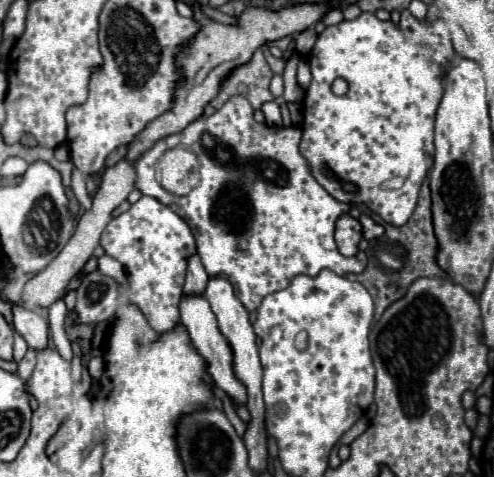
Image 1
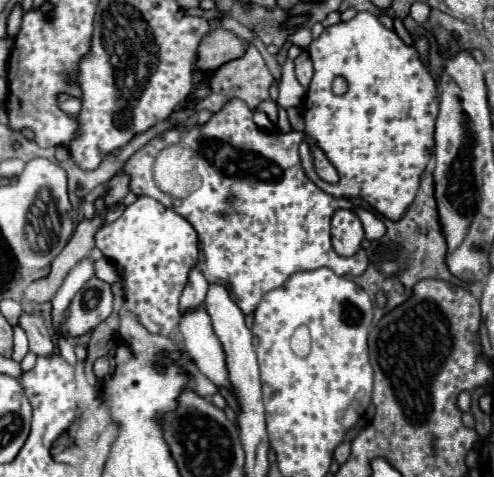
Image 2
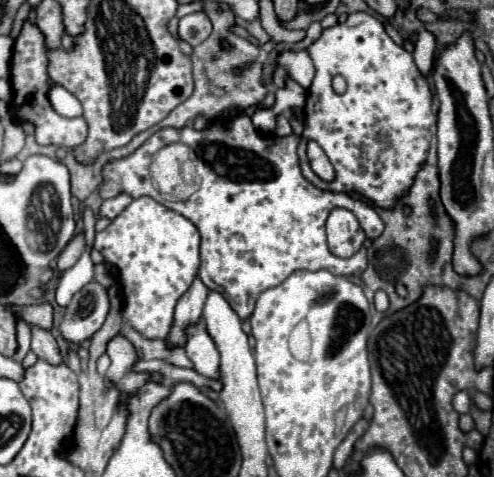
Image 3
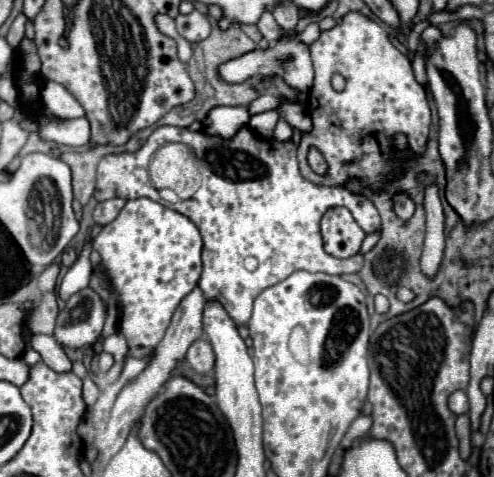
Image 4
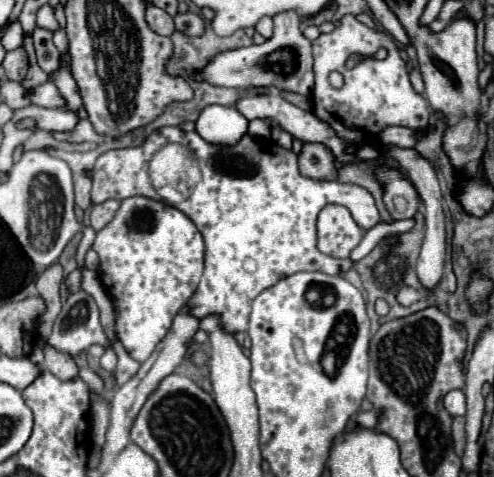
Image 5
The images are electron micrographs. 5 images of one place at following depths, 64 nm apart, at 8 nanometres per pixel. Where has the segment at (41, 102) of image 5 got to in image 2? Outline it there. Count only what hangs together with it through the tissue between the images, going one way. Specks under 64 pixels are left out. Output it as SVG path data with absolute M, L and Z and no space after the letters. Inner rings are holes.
M62 94L62 96L60 96L60 108L62 108L68 116L76 116L78 110L80 110L80 100Z

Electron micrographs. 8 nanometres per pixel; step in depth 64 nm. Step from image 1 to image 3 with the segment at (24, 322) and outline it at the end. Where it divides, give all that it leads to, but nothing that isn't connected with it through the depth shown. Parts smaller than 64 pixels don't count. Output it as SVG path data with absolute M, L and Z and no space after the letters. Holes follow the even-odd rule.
M30 324L30 330L32 330L32 352L50 364L60 364L62 356L60 356L54 336L40 326Z

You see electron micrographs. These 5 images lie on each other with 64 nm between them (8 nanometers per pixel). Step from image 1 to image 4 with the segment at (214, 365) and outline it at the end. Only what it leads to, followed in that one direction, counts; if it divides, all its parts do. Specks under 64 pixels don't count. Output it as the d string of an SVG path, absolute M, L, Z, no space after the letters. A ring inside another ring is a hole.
M198 338L192 342L192 346L186 352L186 362L190 368L194 368L200 374L210 374L216 362L216 356L212 352L212 344L204 338Z

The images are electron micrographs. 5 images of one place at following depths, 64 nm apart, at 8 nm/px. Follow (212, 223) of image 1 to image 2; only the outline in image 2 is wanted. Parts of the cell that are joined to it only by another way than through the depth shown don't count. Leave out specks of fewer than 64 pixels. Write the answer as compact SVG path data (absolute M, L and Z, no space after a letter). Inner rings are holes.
M228 100L228 104L224 104L224 108L216 112L206 124L196 126L196 152L200 152L202 162L204 162L202 186L200 186L200 176L196 172L198 154L178 144L180 130L176 128L168 130L168 138L166 138L166 132L154 136L144 148L140 148L124 164L124 172L130 176L130 190L134 194L156 198L158 202L162 202L162 205L172 208L176 214L180 214L194 226L198 234L198 244L200 244L198 268L204 272L208 282L226 284L244 314L254 312L262 296L270 290L284 286L284 282L294 272L310 272L310 270L326 266L340 276L358 276L368 266L368 256L364 264L364 254L366 254L364 250L360 250L358 254L350 258L338 256L334 252L332 242L330 242L332 214L338 208L352 208L352 204L344 198L334 198L322 192L312 180L308 180L300 164L300 156L298 156L298 144L302 142L302 138L304 134L296 130L284 134L278 130L258 128L252 120L252 110L242 100Z

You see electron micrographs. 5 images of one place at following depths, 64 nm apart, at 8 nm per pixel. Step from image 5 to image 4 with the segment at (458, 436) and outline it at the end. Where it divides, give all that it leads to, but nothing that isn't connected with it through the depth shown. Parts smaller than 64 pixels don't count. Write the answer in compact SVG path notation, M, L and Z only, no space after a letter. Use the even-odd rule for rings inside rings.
M462 414L458 416L456 420L456 434L458 434L458 440L460 440L460 456L464 460L468 460L470 452L472 452L472 446L470 446L470 416L468 414Z

